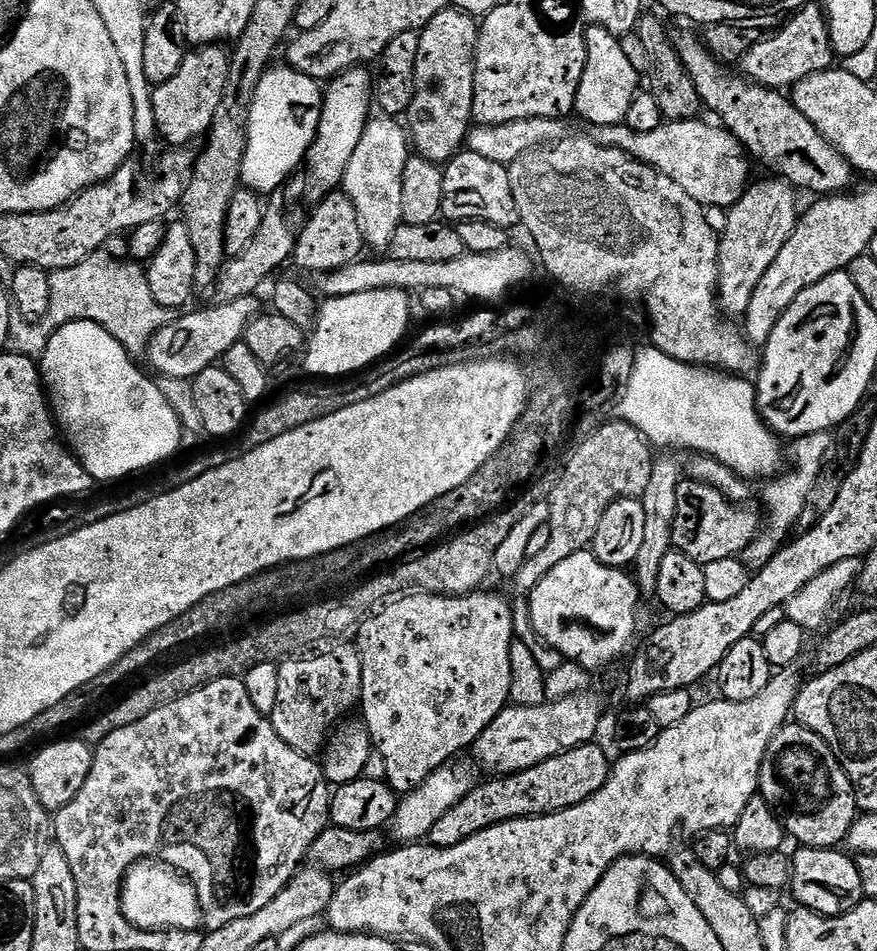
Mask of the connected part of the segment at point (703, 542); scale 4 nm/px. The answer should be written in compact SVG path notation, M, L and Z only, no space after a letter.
M687 478L681 479L678 486L678 514L674 514L673 549L694 558L703 565L710 562L722 562L722 558L739 557L750 546L762 528L760 516L758 518L754 513L743 512L742 509L744 508L729 501L718 490L712 489L710 485L700 484L698 481Z

